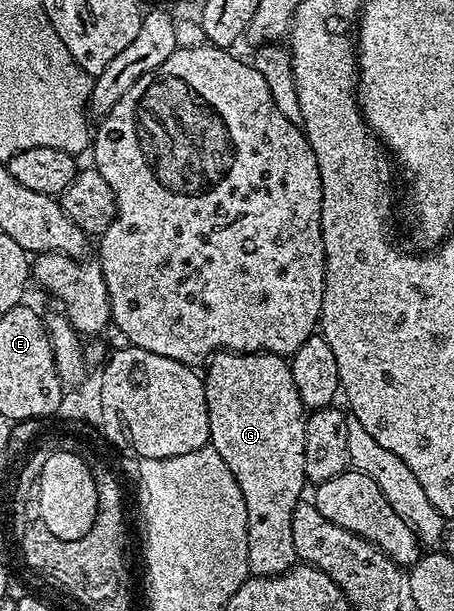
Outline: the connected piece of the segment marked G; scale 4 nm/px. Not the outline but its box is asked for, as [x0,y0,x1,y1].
[203,351,309,577]

